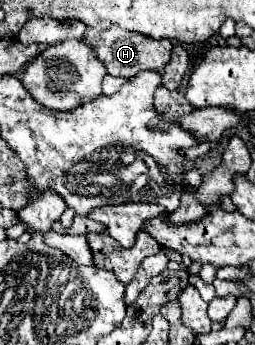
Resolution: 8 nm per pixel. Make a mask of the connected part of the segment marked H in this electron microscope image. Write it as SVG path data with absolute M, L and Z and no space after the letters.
M112 28L108 32L98 32L98 30L88 30L84 34L86 44L94 50L98 60L106 66L108 74L112 76L122 76L122 78L132 78L142 70L160 70L162 66L168 64L170 54L172 54L172 42L170 40L150 40L148 36L142 36L138 32L126 32L120 28Z

